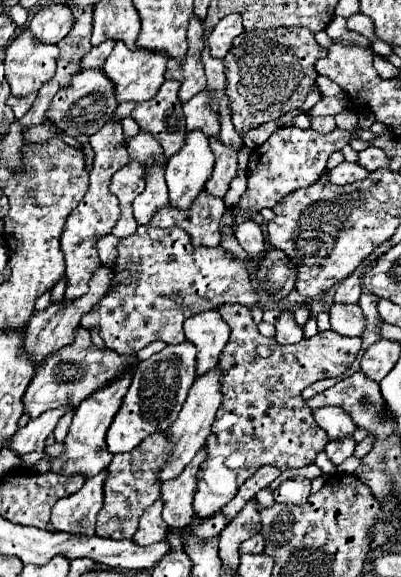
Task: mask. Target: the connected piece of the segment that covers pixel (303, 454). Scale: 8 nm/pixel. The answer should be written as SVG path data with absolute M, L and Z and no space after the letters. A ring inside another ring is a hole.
M223 304L219 306L219 312L223 320L231 328L231 336L227 346L221 352L219 364L223 370L223 402L217 410L211 434L207 438L207 460L201 464L199 474L197 474L197 492L193 496L193 508L199 518L207 518L215 514L215 510L221 510L225 504L229 504L239 486L255 474L255 470L263 464L273 464L281 470L287 468L301 468L307 464L313 464L315 454L321 452L327 444L327 434L317 426L313 420L311 408L307 406L305 400L301 400L303 388L309 384L321 380L321 378L331 378L331 376L341 376L351 362L355 360L359 348L361 348L361 338L343 338L341 334L335 334L333 330L317 332L313 338L303 338L297 344L291 346L275 346L273 338L265 338L259 334L251 310L241 304ZM267 344L273 348L271 356L261 358L257 354L257 346Z

